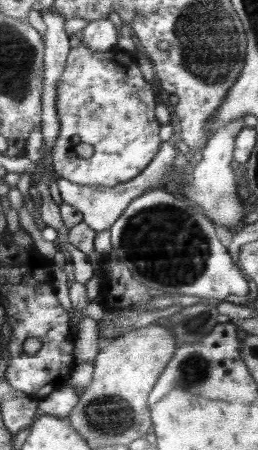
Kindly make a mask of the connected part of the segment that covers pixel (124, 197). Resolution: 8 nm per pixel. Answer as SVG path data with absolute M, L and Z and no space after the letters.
M173 138L165 141L163 146L160 147L159 153L152 159L151 165L147 167L147 171L144 171L143 174L136 175L136 178L130 182L118 183L115 187L87 187L86 185L71 183L68 179L58 177L58 191L60 191L63 205L66 203L74 205L80 213L83 213L83 222L88 227L94 229L94 231L99 232L108 228L111 229L112 225L122 217L132 201L135 201L142 194L147 193L148 190L160 186L160 180L166 177L167 171L170 171L172 165L174 165L173 162L176 156L175 148Z

